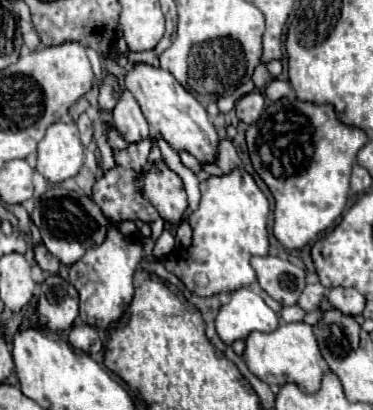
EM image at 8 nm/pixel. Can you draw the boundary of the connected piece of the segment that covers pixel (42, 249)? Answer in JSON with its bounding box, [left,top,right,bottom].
[34,242,60,274]

